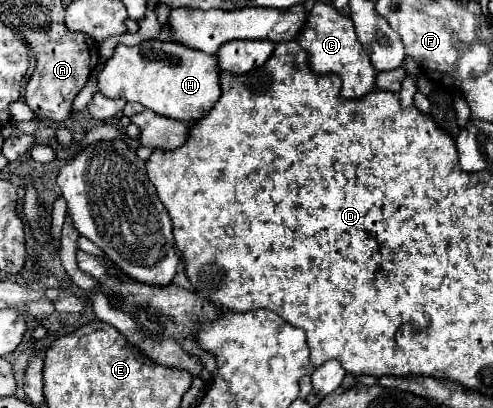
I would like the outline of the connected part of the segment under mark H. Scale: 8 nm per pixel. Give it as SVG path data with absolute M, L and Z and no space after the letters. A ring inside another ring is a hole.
M152 39L134 47L118 45L98 75L98 89L110 99L122 97L136 101L156 115L192 123L202 119L220 99L218 73L220 69L214 55L206 55L204 51L190 49L176 41L164 43Z

